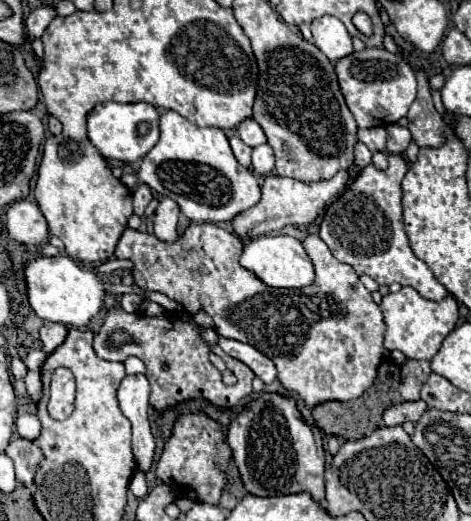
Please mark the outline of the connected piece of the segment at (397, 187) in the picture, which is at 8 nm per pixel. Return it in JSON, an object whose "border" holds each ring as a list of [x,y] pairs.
{"border":[[[387,154],[387,162],[389,166],[385,170],[379,170],[375,164],[359,170],[347,190],[325,210],[319,238],[329,246],[339,262],[353,266],[357,274],[367,274],[377,284],[385,286],[399,282],[401,286],[415,288],[425,298],[441,300],[447,296],[447,290],[437,282],[429,266],[413,254],[403,228],[401,178],[407,172],[407,160],[403,154]]]}

